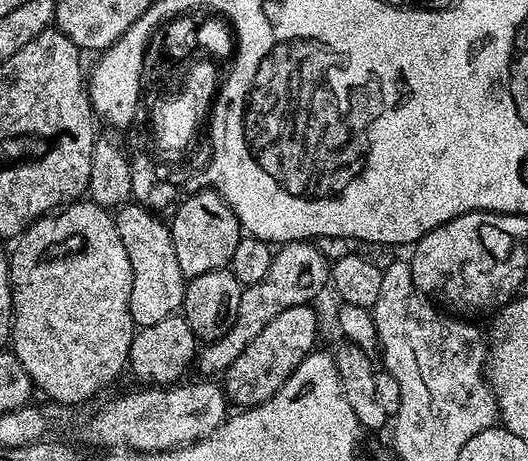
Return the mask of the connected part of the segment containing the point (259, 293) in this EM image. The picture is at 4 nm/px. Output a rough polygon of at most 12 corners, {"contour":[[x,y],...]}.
{"contour":[[307,240],[275,249],[218,339],[194,361],[216,378],[282,310],[312,304],[330,261]]}

